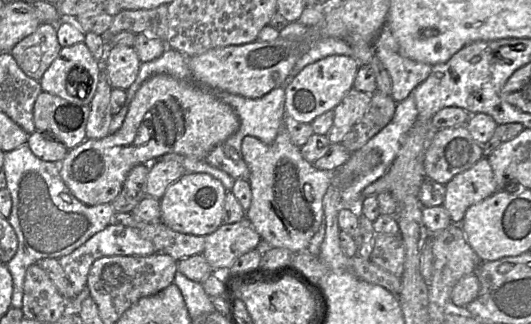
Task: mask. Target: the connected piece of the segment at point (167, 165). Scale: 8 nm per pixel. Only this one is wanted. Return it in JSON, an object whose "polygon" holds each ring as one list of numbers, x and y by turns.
{"polygon":[[174,160,152,162,147,176,146,197,160,199,167,187,186,173]]}

